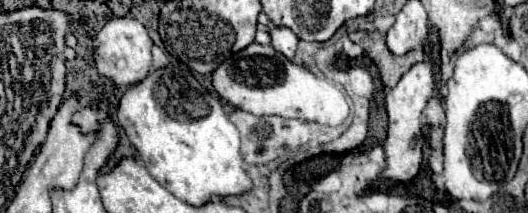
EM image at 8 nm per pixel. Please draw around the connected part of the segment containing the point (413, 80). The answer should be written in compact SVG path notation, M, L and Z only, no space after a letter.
M427 62L415 64L403 78L397 82L397 86L385 96L385 106L389 114L389 130L387 130L387 140L383 143L385 154L387 154L387 167L385 168L385 178L389 180L399 180L399 182L409 182L411 178L417 176L419 166L421 166L421 146L423 146L423 134L421 134L421 112L427 104L427 100L433 96L435 82L433 82L433 72Z

